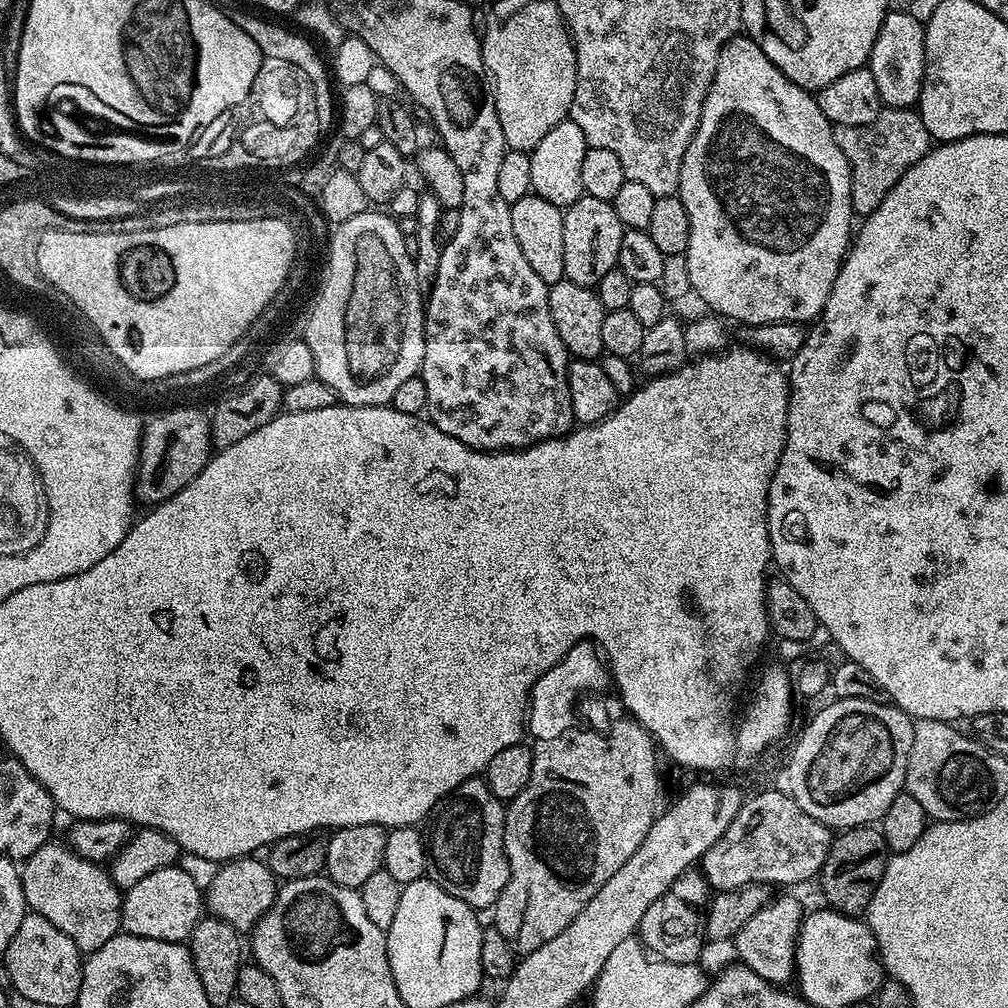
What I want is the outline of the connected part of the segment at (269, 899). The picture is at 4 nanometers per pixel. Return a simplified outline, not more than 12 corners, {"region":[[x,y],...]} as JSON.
{"region":[[255,855],[221,863],[207,915],[251,933],[278,879]]}

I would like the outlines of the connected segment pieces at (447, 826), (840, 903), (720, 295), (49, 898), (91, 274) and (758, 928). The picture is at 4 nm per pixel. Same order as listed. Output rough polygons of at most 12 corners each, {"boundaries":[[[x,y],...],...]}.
{"boundaries":[[[487,779],[442,797],[427,875],[474,910],[512,879]],[[879,827],[843,829],[820,867],[827,907],[867,913],[890,859]],[[720,52],[678,195],[692,292],[815,321],[854,236],[820,101]],[[67,843],[20,868],[25,905],[81,953],[121,931],[122,890]],[[278,218],[44,232],[41,275],[141,374],[228,347]],[[792,896],[768,904],[734,938],[739,963],[771,984],[796,975],[806,915]]]}

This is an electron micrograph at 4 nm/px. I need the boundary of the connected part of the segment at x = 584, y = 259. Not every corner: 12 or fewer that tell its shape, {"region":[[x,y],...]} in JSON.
{"region":[[610,200],[563,209],[564,279],[595,288],[618,265]]}

